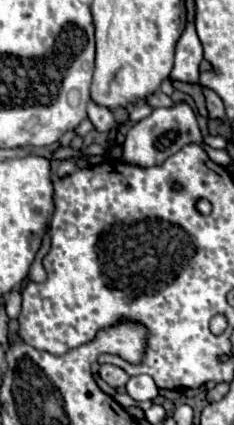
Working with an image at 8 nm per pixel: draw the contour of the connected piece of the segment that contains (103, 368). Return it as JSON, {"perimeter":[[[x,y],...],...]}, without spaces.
{"perimeter":[[[100,365],[100,377],[114,389],[120,389],[128,383],[128,373],[116,365]]]}

